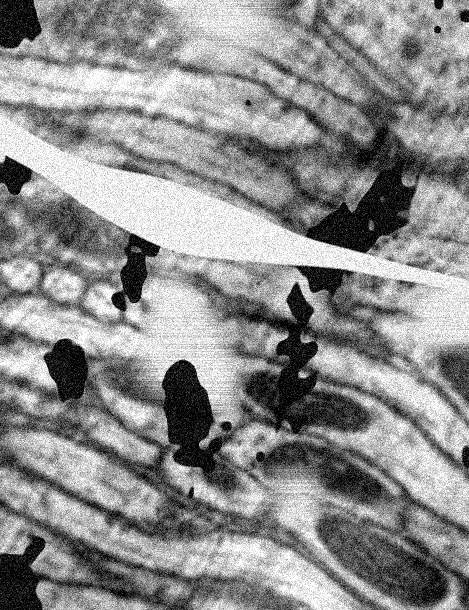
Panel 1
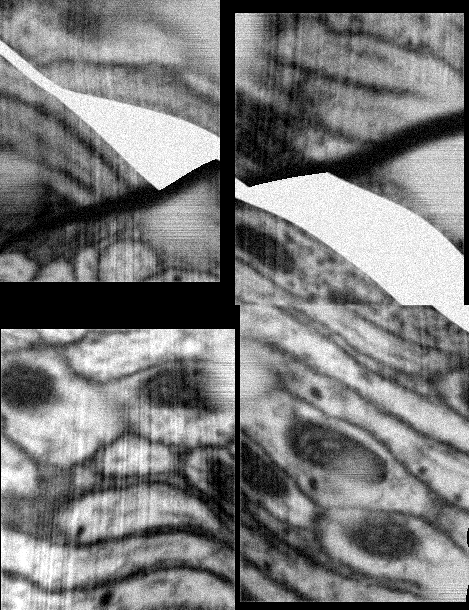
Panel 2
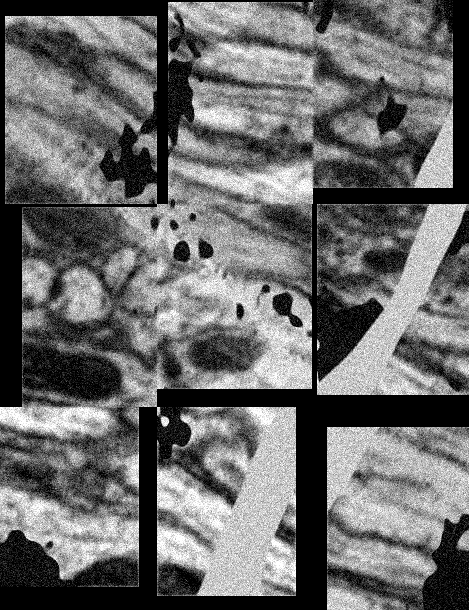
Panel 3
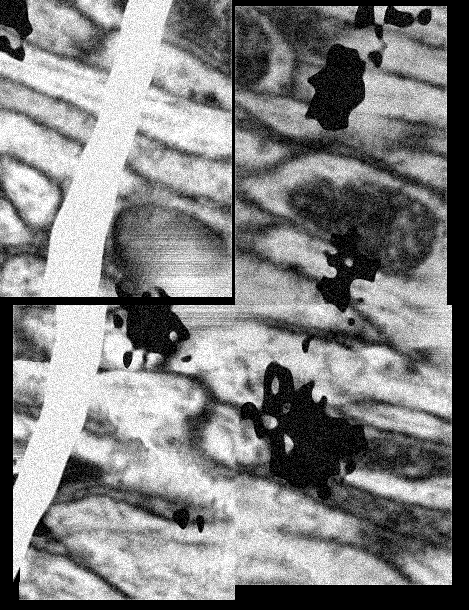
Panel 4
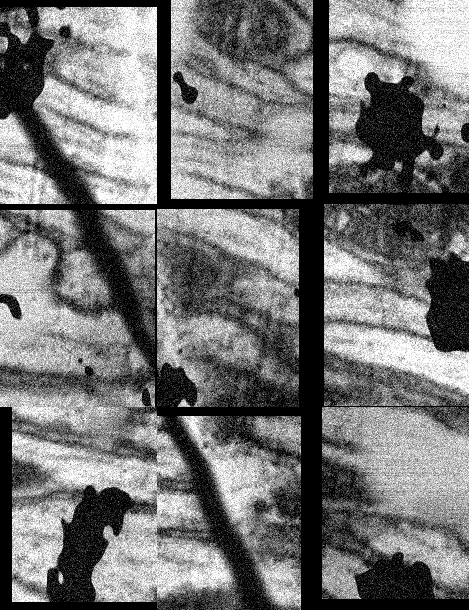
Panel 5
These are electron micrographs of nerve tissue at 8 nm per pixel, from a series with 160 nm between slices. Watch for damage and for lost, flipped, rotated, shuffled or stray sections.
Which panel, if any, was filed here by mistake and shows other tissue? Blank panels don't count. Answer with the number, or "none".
none

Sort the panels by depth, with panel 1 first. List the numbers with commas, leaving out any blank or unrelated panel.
1, 2, 3, 5, 4

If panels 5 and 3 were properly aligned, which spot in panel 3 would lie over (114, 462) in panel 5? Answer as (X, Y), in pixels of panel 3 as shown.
(52, 448)

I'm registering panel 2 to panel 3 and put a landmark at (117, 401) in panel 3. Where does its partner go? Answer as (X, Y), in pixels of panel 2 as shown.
(84, 429)

